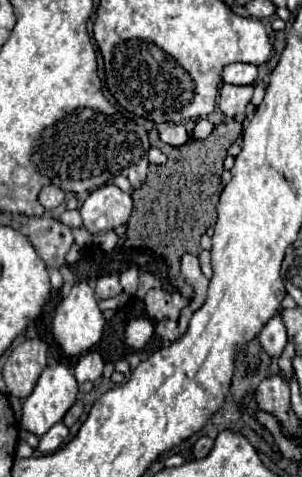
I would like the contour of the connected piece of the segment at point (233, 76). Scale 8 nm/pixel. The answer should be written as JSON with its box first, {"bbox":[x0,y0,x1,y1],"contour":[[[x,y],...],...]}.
{"bbox":[224,63,258,85],"contour":[[[232,63],[224,69],[224,83],[232,85],[254,85],[258,79],[258,67],[250,63]]]}

